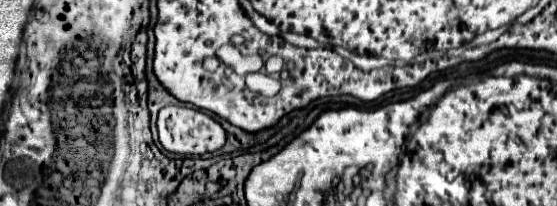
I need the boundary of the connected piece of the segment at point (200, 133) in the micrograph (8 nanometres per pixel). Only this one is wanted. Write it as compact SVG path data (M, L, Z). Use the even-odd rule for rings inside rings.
M170 105L160 109L158 113L158 139L166 151L178 153L178 155L204 155L220 149L226 143L226 131L224 127L210 117L208 113L200 109L192 109L187 106Z

